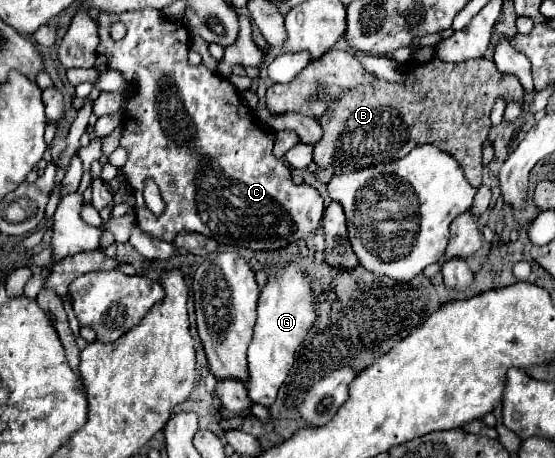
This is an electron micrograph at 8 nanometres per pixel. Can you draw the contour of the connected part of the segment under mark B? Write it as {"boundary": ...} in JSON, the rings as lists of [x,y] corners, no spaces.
{"boundary":[[[433,58],[431,62],[417,66],[409,64],[407,68],[407,86],[395,86],[391,82],[375,80],[369,86],[359,86],[355,90],[347,90],[343,98],[335,104],[335,110],[331,114],[325,114],[319,118],[319,124],[323,128],[323,140],[315,146],[313,160],[319,164],[317,178],[321,182],[329,182],[329,176],[339,170],[357,170],[363,166],[373,166],[379,162],[391,162],[395,158],[403,158],[409,154],[417,144],[433,144],[439,146],[443,152],[451,154],[463,168],[465,178],[471,186],[481,184],[481,144],[487,140],[487,132],[491,128],[489,114],[493,110],[493,104],[497,98],[503,98],[505,104],[517,102],[523,106],[525,92],[521,84],[515,78],[501,78],[493,62],[459,62],[449,70],[449,62],[441,62],[439,58]]]}

